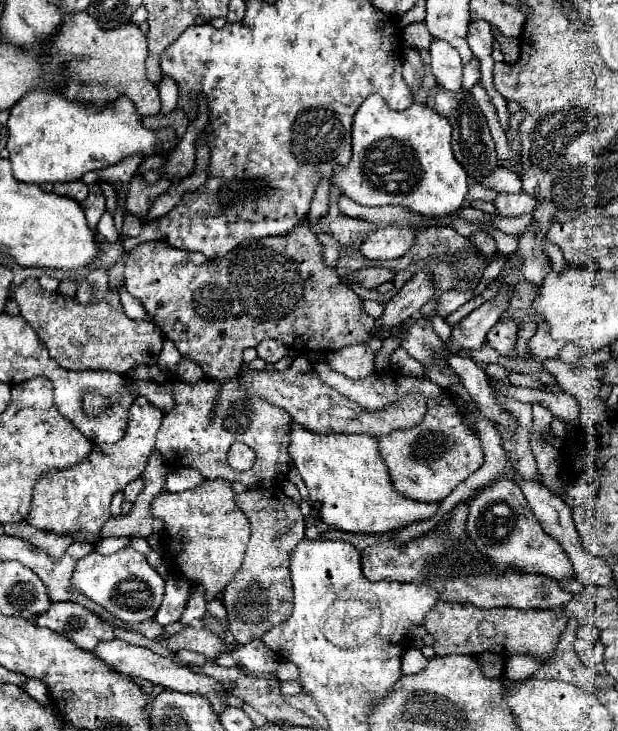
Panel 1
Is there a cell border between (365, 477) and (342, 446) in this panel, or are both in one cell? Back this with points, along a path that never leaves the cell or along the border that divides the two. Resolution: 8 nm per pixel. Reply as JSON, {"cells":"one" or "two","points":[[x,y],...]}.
{"cells":"one","points":[[358,463]]}

